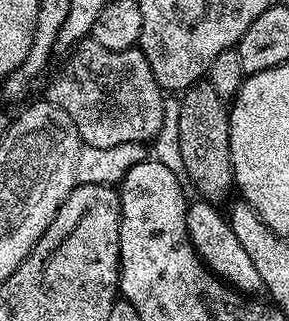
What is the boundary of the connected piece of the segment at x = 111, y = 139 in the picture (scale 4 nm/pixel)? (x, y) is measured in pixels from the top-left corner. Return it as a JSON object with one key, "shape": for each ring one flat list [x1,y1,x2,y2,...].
{"shape":[[84,40,70,51,68,58,71,59,64,64,59,79,48,88,45,98,57,108,69,112,73,124,77,124,79,140,83,146,117,148,117,144,147,144,155,139,161,128,165,94,159,89,153,68,149,60,145,60,142,50,110,50,101,48,101,44,94,40]]}

